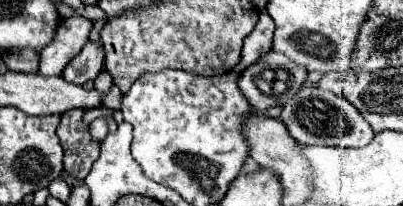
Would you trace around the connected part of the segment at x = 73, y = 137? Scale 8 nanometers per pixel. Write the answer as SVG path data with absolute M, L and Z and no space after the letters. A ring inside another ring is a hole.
M80 108L64 112L56 130L64 148L64 170L78 180L88 176L94 160L100 154L100 142L90 136L88 124L84 124L82 116L84 110Z

